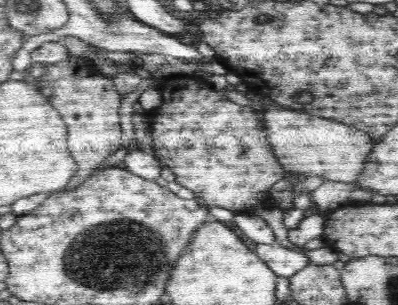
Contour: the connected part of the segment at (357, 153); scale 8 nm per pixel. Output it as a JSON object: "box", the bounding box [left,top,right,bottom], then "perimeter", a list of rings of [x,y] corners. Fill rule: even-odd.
{"box":[263,107,376,183],"perimeter":[[[269,107],[263,113],[263,129],[267,133],[267,141],[271,143],[271,151],[279,159],[283,171],[289,173],[287,177],[305,175],[343,183],[355,182],[362,174],[366,157],[376,144],[359,128],[323,117],[305,115],[293,109]]]}

